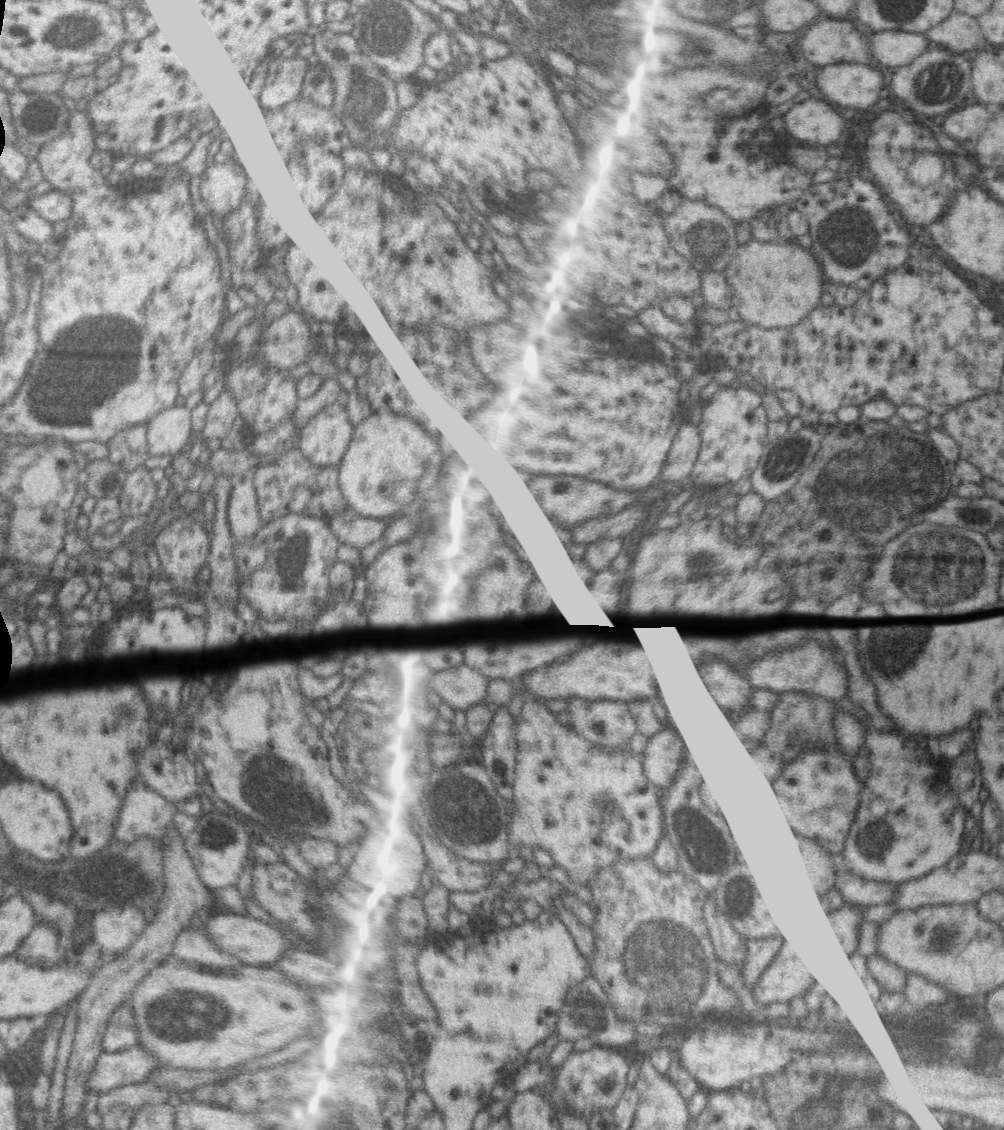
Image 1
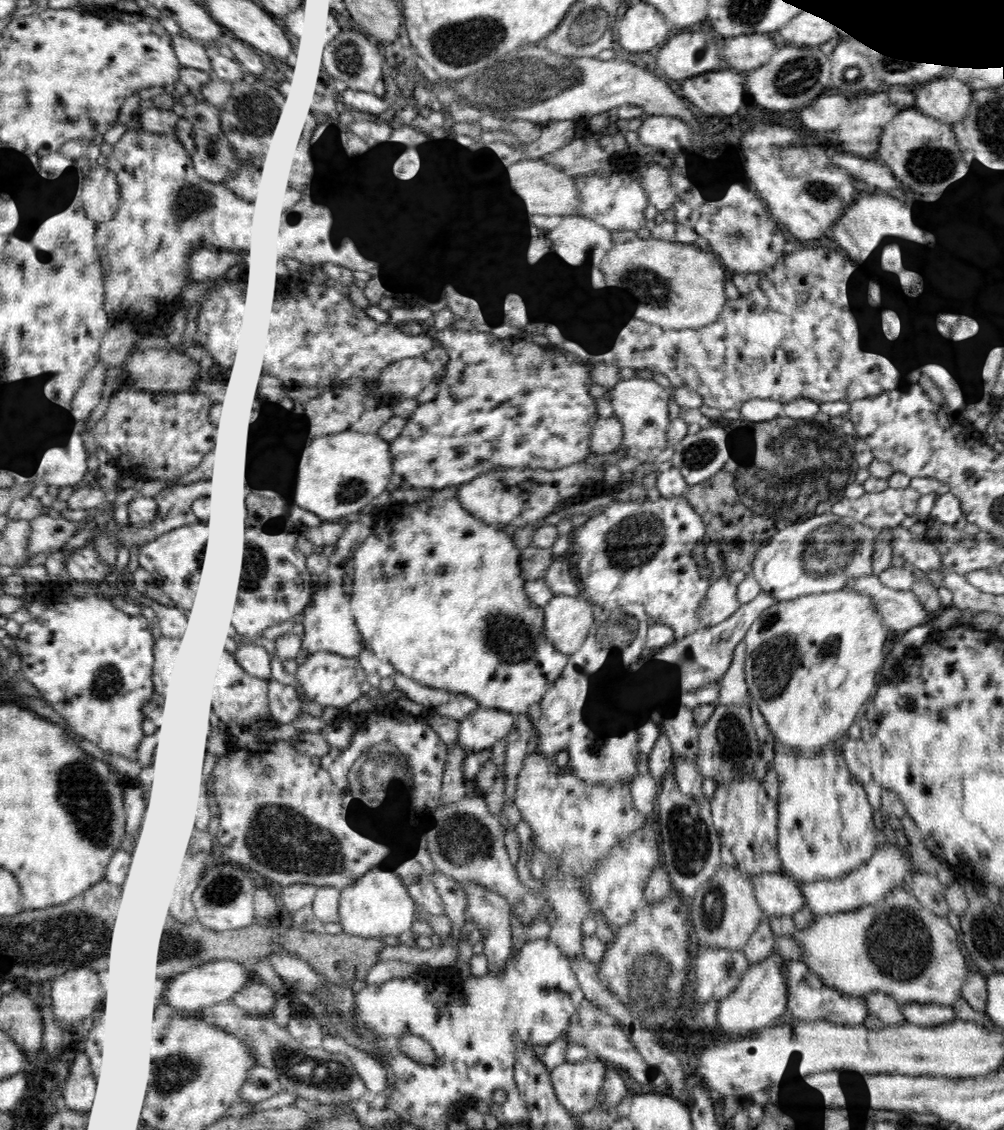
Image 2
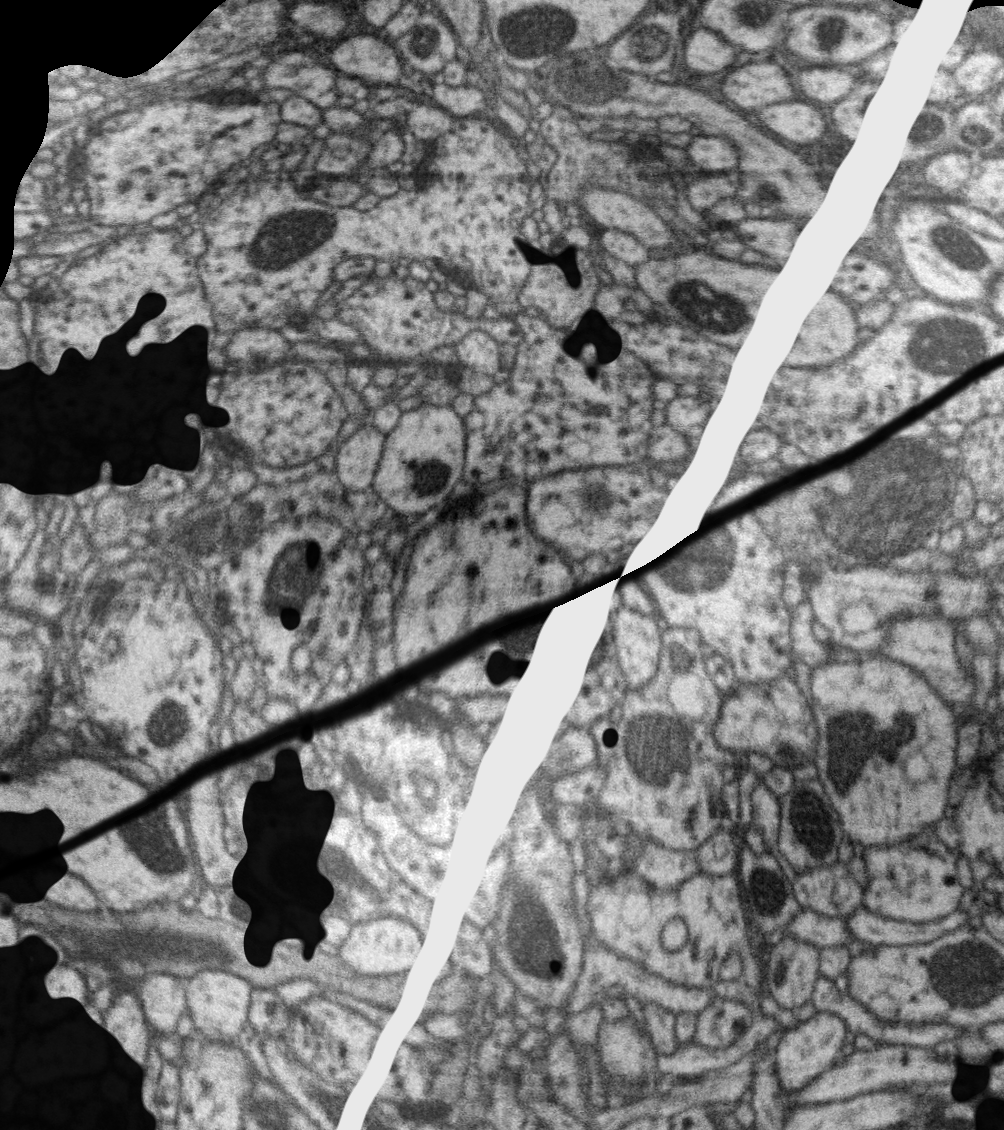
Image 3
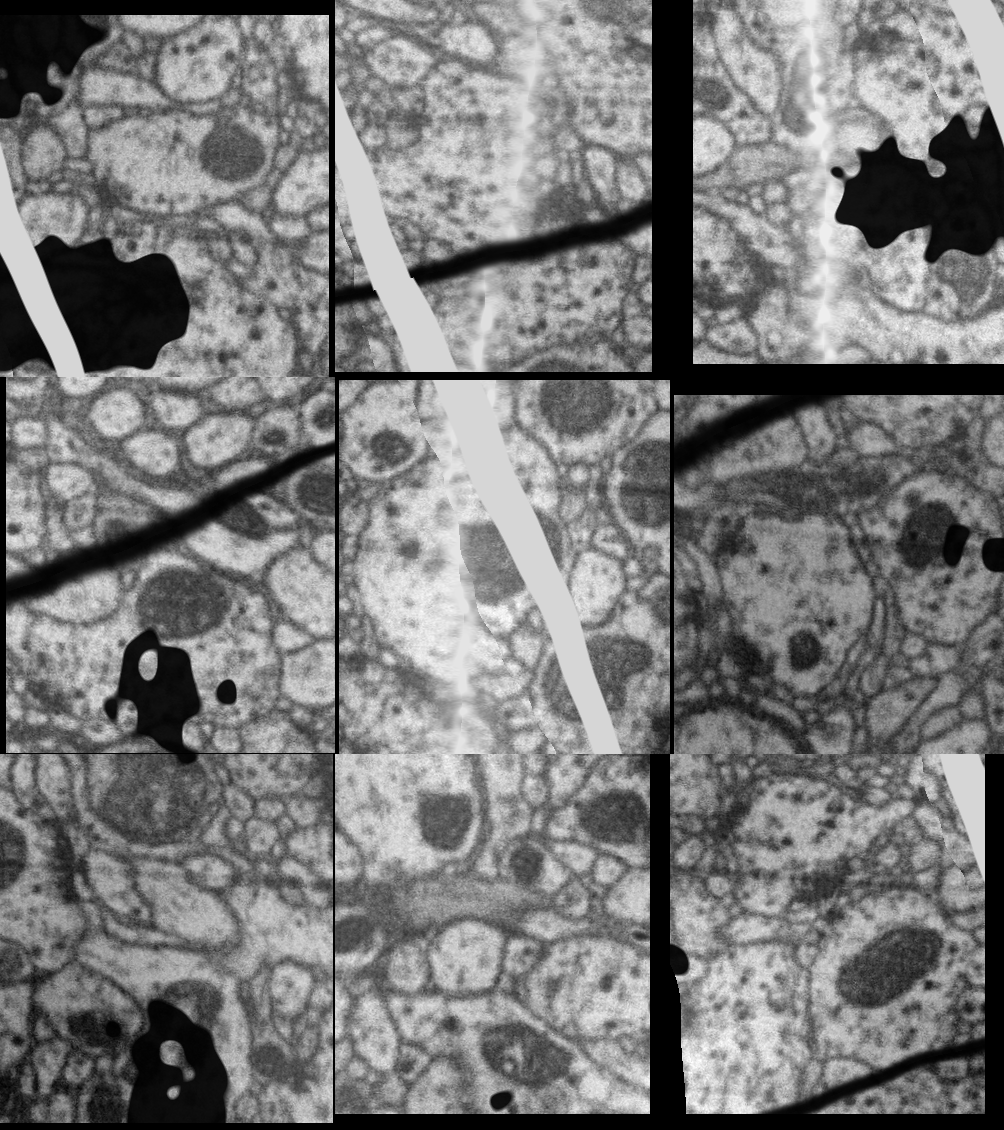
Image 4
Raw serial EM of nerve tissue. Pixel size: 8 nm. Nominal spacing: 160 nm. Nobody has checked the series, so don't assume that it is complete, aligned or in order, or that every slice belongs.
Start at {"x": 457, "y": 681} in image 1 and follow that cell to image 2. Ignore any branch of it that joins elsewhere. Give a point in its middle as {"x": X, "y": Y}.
{"x": 483, "y": 729}

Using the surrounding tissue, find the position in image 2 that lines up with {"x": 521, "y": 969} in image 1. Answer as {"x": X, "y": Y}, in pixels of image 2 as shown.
{"x": 498, "y": 980}

